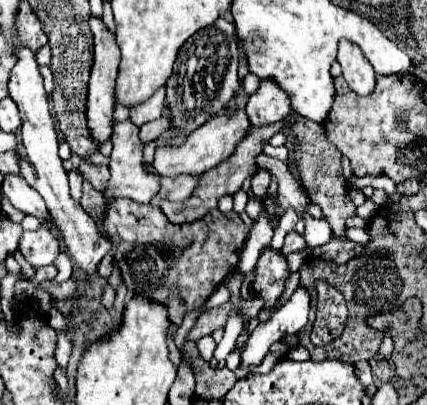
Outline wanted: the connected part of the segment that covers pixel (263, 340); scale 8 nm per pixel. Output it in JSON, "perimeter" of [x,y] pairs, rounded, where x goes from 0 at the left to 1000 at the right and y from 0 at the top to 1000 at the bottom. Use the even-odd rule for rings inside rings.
{"perimeter":[[[698,711],[684,736],[637,775],[637,785],[618,800],[604,800],[604,810],[590,820],[562,889],[562,909],[571,923],[562,933],[590,928],[585,909],[609,904],[623,869],[642,844],[651,844],[665,830],[693,825],[717,805],[721,790],[721,760],[726,760],[726,726],[717,711]]]}

